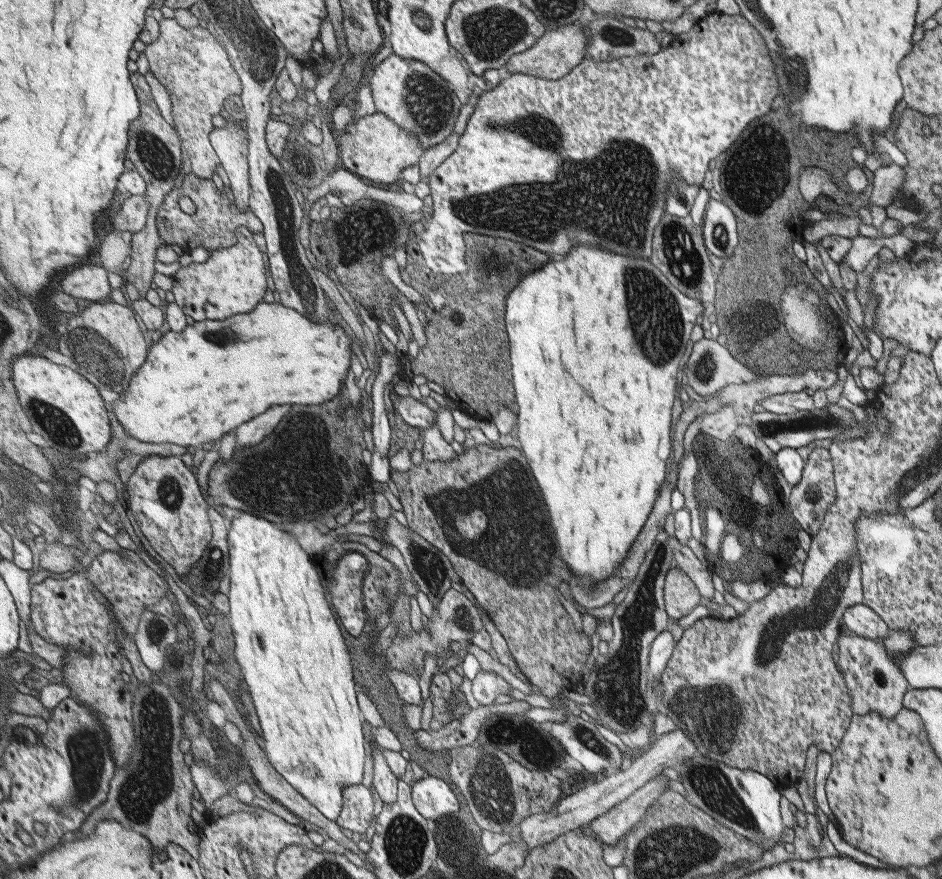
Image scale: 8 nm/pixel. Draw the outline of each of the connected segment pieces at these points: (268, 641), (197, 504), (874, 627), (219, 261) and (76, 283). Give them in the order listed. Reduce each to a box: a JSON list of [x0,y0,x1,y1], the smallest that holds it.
[[229,514,366,821],[128,454,215,578],[843,602,889,640],[173,226,271,322],[61,264,111,303]]

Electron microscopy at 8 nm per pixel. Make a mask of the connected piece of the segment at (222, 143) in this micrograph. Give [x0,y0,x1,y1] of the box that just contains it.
[211,121,253,211]

